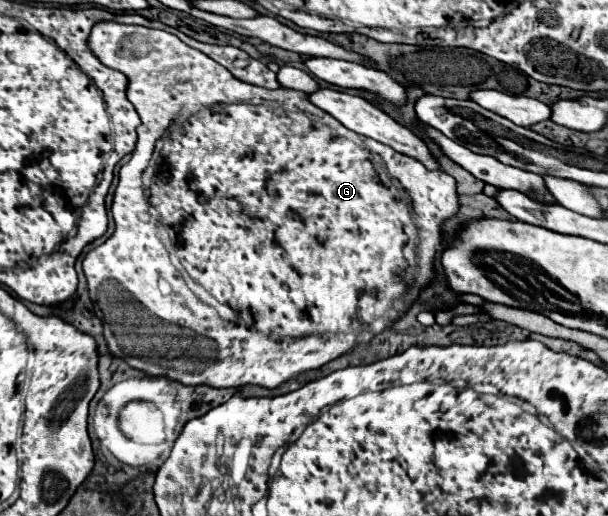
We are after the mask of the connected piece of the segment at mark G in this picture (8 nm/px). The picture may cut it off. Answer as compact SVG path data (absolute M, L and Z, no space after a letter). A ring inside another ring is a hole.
M98 21L92 27L86 43L88 43L90 51L98 57L98 61L102 65L106 65L110 69L116 69L116 71L126 75L126 79L128 79L126 95L128 95L130 103L134 105L134 109L140 113L140 119L142 119L142 125L138 127L136 149L132 153L132 159L120 169L120 181L118 181L118 187L116 187L116 193L114 193L112 217L114 217L116 229L114 229L112 237L108 237L102 245L94 247L84 257L84 263L82 263L84 275L88 279L90 299L92 299L96 315L104 321L104 337L106 337L106 343L108 343L112 355L122 357L122 359L132 357L134 361L126 361L126 363L130 363L136 369L140 369L140 361L142 361L142 363L148 363L148 365L154 365L154 367L168 369L172 373L196 373L196 369L194 369L196 367L196 357L194 357L194 351L190 351L190 345L194 345L194 339L202 339L202 356L204 355L204 349L206 349L206 355L214 357L214 361L204 365L200 375L188 375L188 379L184 379L184 383L192 383L192 385L202 383L202 385L210 385L210 387L262 385L262 387L268 387L268 389L276 389L278 385L290 381L292 377L298 377L302 373L318 369L324 363L348 353L352 347L364 345L366 337L364 337L364 333L358 333L358 331L364 331L366 325L372 323L374 319L386 317L386 313L388 313L387 316L390 320L399 318L405 312L397 312L394 305L400 303L400 301L405 301L407 309L409 309L410 305L419 297L416 294L417 291L427 287L435 279L434 262L438 257L438 253L442 251L444 243L446 243L444 225L446 225L448 219L456 217L458 211L460 211L460 201L458 201L458 191L456 191L454 177L450 177L444 171L428 171L420 161L414 161L412 157L406 157L406 155L394 151L388 145L382 145L374 139L368 139L366 136L346 129L332 115L328 115L326 111L322 111L320 107L310 103L310 99L304 97L304 93L298 93L298 91L292 91L292 89L286 89L286 87L268 91L268 89L248 85L240 79L232 77L232 73L228 69L224 69L222 65L218 65L216 61L212 61L210 57L200 53L198 49L188 47L186 43L182 43L172 33L142 27L142 25L124 25L124 23L116 23L116 21ZM314 115L322 117L326 125L322 125L320 119L314 117ZM334 129L338 131L340 137L336 135ZM148 161L150 161L152 177L150 177L150 185L148 185L148 193L146 193L146 187L142 185L140 175L148 167ZM156 207L180 207L180 223L190 225L190 229L196 233L194 245L190 243L190 245L186 245L186 249L178 249L178 241L174 241L174 255L171 256L168 231L162 229L160 235L160 224L162 223L159 222L160 215L158 215ZM176 253L186 253L186 257L182 257L182 261L180 261Z

